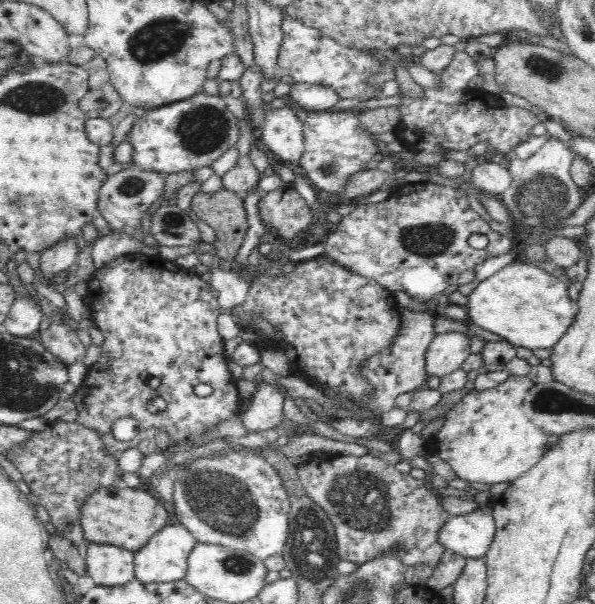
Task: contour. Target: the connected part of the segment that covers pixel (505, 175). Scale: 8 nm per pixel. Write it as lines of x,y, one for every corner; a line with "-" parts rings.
487,161
478,164
471,172
470,182
493,196
512,186
512,175
503,163

